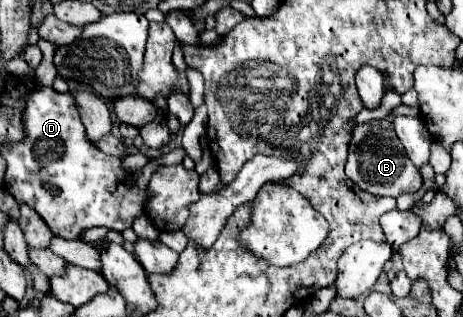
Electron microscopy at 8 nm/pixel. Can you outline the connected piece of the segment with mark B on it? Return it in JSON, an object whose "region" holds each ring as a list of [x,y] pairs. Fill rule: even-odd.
{"region":[[[369,123],[357,125],[353,129],[353,139],[349,145],[349,159],[345,165],[345,175],[363,191],[367,191],[371,195],[389,195],[389,197],[397,197],[401,193],[415,193],[421,189],[421,183],[423,183],[421,173],[407,159],[399,139],[397,137],[383,139],[383,137],[371,135]],[[363,147],[367,147],[369,151],[363,153]]]}

